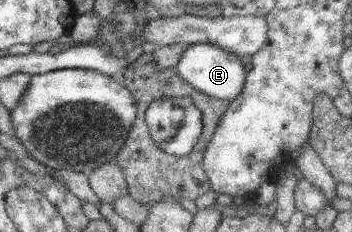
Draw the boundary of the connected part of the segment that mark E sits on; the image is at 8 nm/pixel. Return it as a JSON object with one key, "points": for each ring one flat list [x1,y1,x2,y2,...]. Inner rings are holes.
{"points":[[205,43,186,45,180,52,179,60,175,63,174,69,185,83,197,90,198,94,203,93,207,97,219,100,233,100,241,92,246,75,239,57]]}

